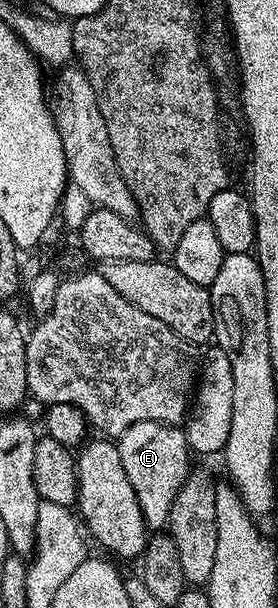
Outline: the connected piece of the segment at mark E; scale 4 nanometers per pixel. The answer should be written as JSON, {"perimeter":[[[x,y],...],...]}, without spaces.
{"perimeter":[[[159,421],[137,422],[117,437],[117,443],[121,463],[125,466],[125,474],[129,474],[129,483],[133,486],[133,494],[137,494],[137,502],[141,502],[141,514],[148,529],[166,529],[173,502],[193,470],[193,451],[187,444],[184,429]]]}

